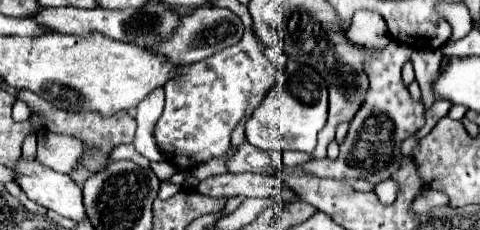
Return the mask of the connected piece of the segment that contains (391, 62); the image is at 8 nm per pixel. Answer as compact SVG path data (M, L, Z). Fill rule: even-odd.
M392 40L388 46L380 50L378 56L366 60L364 70L370 80L370 92L360 108L360 112L350 122L350 132L346 140L340 146L340 156L336 160L310 160L306 164L300 164L298 168L314 174L318 178L338 178L338 180L368 180L372 184L378 184L382 180L388 180L400 166L402 154L400 144L404 138L408 138L420 124L424 124L424 106L422 98L416 102L412 100L408 88L402 84L400 72L402 66L410 60L412 48L408 44Z

